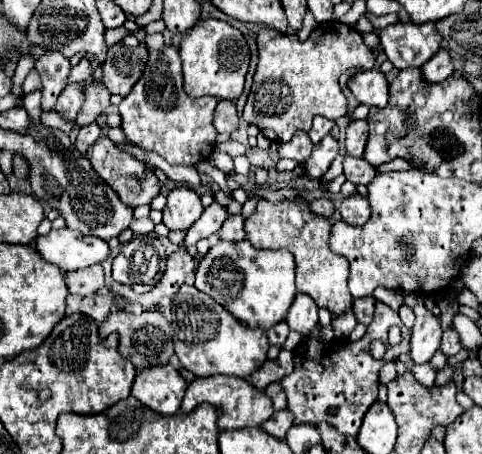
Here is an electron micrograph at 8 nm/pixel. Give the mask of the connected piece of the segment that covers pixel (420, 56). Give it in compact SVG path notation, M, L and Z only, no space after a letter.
M396 22L378 32L386 58L398 68L424 66L440 48L440 34L436 22L404 24Z

